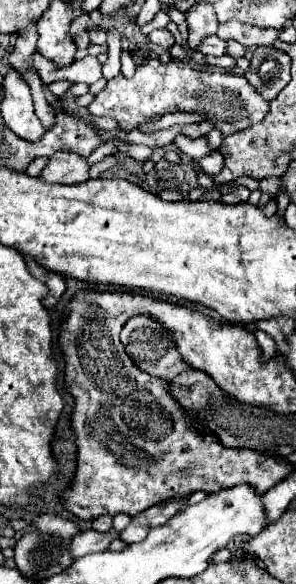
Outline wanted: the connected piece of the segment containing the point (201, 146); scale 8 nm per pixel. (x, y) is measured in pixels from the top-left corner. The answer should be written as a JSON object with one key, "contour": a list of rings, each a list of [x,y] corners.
{"contour":[[[178,134],[173,142],[181,152],[188,154],[195,160],[205,155],[209,155],[213,153],[213,151],[219,151],[219,149],[209,149],[207,139],[204,136],[197,139],[191,139],[183,134]]]}

